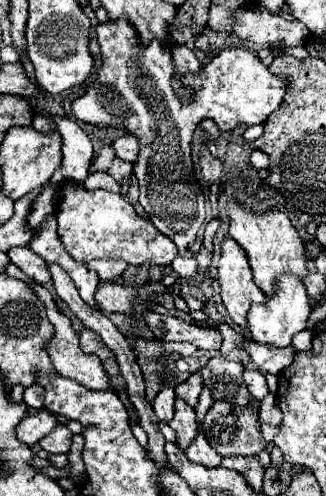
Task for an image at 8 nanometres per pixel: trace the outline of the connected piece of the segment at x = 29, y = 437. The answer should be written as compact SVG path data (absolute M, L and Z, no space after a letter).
M45 407L39 409L33 415L27 415L19 425L17 425L17 439L27 443L29 447L37 445L41 437L49 435L55 427L59 425L59 419L55 413L47 411Z

